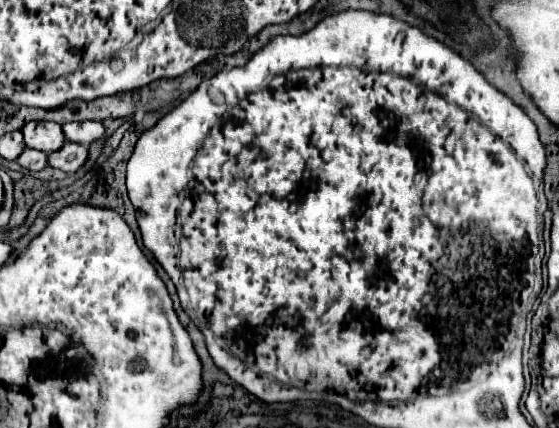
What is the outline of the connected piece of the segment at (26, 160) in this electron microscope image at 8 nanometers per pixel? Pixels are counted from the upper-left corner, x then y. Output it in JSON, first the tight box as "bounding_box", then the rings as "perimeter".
{"bounding_box":[17,148,47,170],"perimeter":[[[25,148],[21,152],[21,158],[17,158],[17,164],[21,164],[27,170],[43,170],[47,166],[47,154],[41,150]]]}

